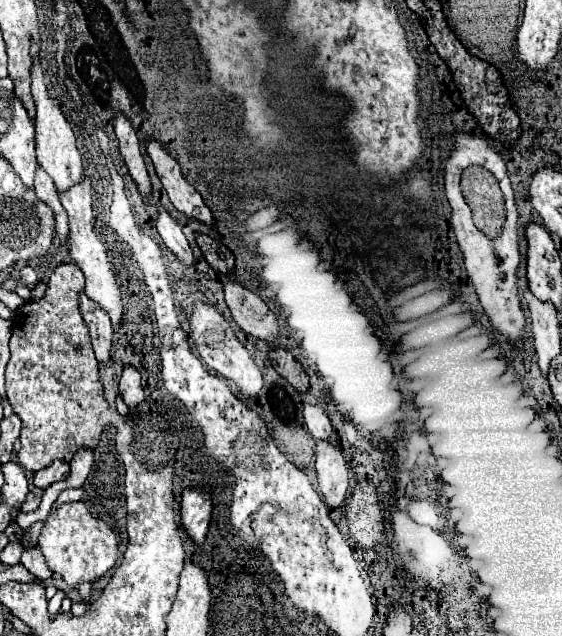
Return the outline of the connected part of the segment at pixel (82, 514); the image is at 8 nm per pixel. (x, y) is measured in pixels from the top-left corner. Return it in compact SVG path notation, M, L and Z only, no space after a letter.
M71 502L63 504L47 518L37 546L41 548L49 570L59 574L67 586L75 588L81 582L91 582L97 576L103 576L111 566L115 566L117 544L119 540L115 532L103 520L95 518L83 502Z

